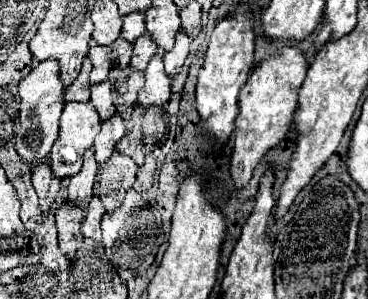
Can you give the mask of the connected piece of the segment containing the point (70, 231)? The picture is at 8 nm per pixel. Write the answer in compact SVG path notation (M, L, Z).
M80 207L78 209L56 209L54 217L56 217L58 241L60 241L62 253L74 251L78 247L78 243L68 243L68 235L74 235L74 231L80 229L82 215L84 215L84 209L80 209Z

